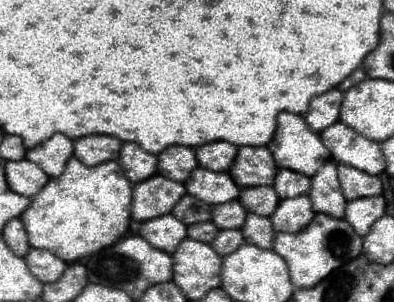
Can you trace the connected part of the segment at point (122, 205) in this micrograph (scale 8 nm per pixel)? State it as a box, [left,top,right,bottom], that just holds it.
[21,157,133,261]

